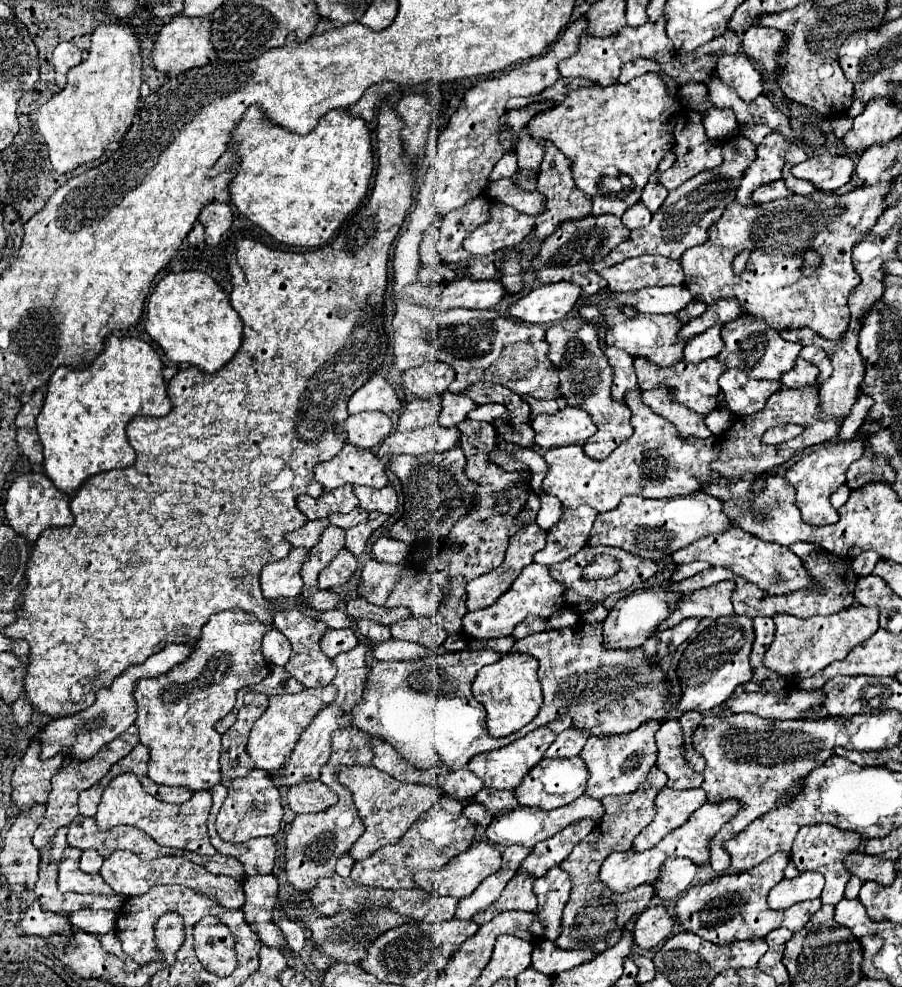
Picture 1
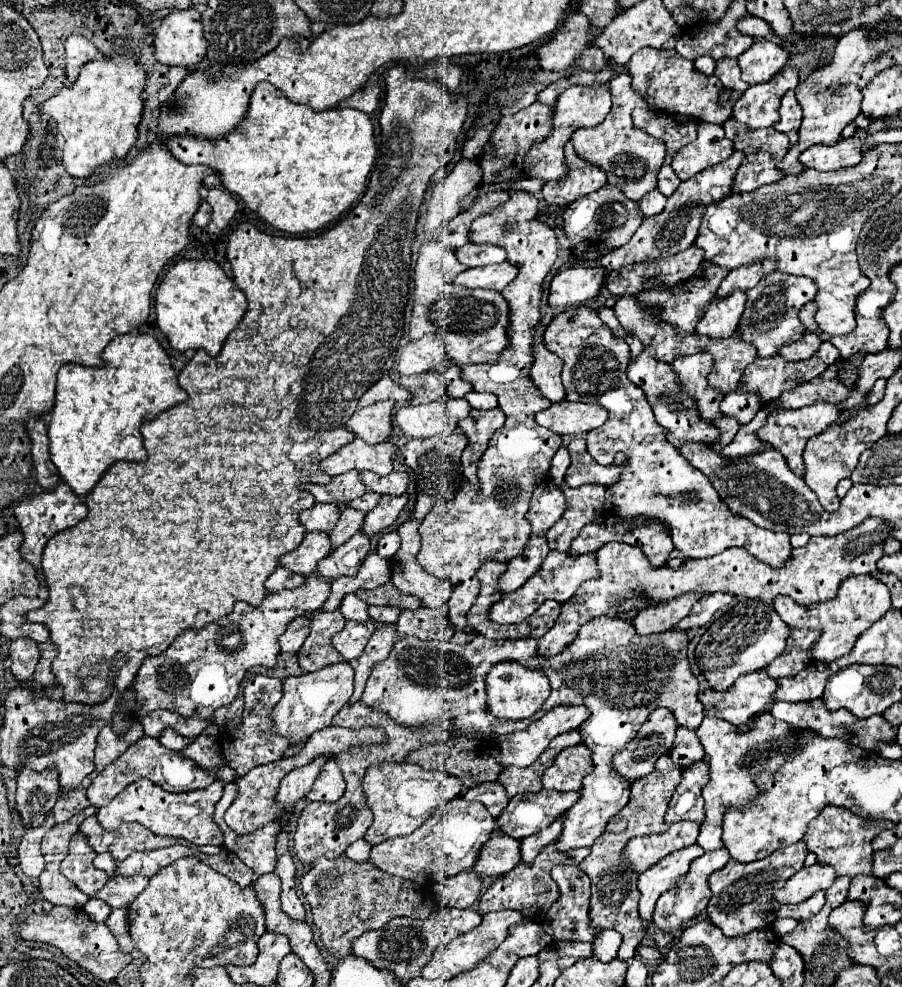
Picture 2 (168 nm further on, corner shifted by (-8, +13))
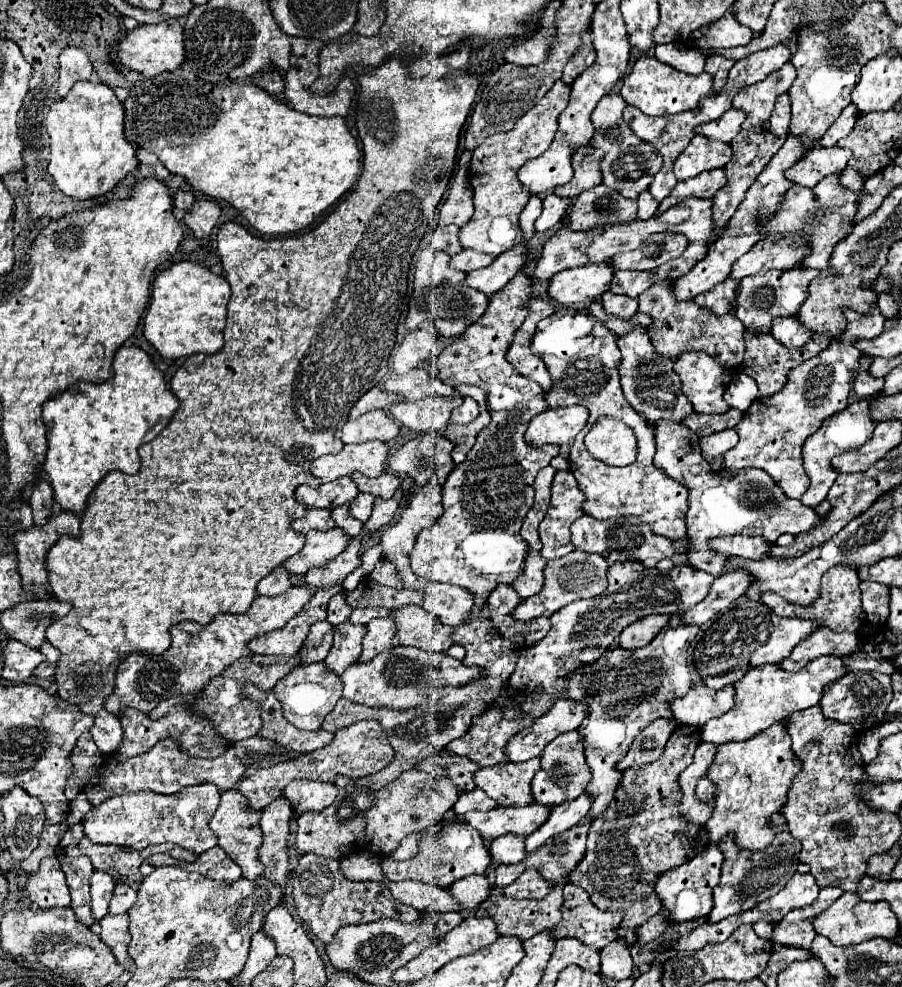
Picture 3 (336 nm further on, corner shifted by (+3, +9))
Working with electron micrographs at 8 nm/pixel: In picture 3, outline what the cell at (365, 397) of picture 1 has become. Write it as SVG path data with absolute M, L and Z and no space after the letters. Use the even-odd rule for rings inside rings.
M375 386L375 388L371 388L369 392L365 392L365 394L355 402L355 406L353 406L351 412L349 412L349 418L359 418L361 414L365 414L365 412L369 412L369 410L375 410L375 408L387 410L391 404L395 404L395 402L399 402L399 400L401 400L399 396L389 394L389 392L383 392L383 390L379 390L379 388Z

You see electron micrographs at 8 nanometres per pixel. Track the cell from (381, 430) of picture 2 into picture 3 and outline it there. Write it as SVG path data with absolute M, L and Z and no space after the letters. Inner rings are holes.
M371 410L359 416L357 420L347 420L345 426L337 432L337 436L345 444L357 444L369 440L389 442L397 434L399 434L399 426L383 410Z

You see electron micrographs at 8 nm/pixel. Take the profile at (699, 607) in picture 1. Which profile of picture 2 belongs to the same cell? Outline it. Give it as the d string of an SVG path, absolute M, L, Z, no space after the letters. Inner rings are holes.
M690 592L688 596L682 596L682 598L678 596L676 600L672 600L668 604L650 604L638 612L632 626L636 628L638 634L644 634L644 636L670 630L684 616L688 616L692 604L696 604L700 598L702 596L692 596L692 592Z

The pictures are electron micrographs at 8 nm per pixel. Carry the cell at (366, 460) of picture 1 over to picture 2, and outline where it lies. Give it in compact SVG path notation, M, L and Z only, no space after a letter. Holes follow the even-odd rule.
M354 438L350 444L342 446L338 452L322 460L320 468L328 476L340 476L348 470L358 470L358 472L370 470L380 476L386 476L392 472L394 452L396 452L396 446L392 442L370 446L364 440Z

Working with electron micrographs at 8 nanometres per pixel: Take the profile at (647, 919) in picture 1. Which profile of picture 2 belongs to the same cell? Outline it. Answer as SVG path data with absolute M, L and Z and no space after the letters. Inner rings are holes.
M718 848L718 850L712 850L712 852L704 852L700 858L696 858L690 864L688 874L684 876L684 882L678 882L674 888L670 888L668 892L664 892L658 898L658 904L656 904L656 910L654 910L654 924L656 924L656 928L660 928L664 932L678 930L688 920L700 916L704 912L706 904L712 898L712 892L710 892L710 886L708 886L710 874L716 872L716 870L720 870L720 868L724 868L728 860L730 860L730 856L728 856L728 850L726 848Z

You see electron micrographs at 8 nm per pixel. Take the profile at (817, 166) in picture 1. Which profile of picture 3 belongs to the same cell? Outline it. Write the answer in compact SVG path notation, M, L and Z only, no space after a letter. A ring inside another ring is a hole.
M815 146L793 168L785 172L785 178L795 184L811 188L825 176L833 172L841 172L847 166L849 158L851 158L851 152L847 148Z

